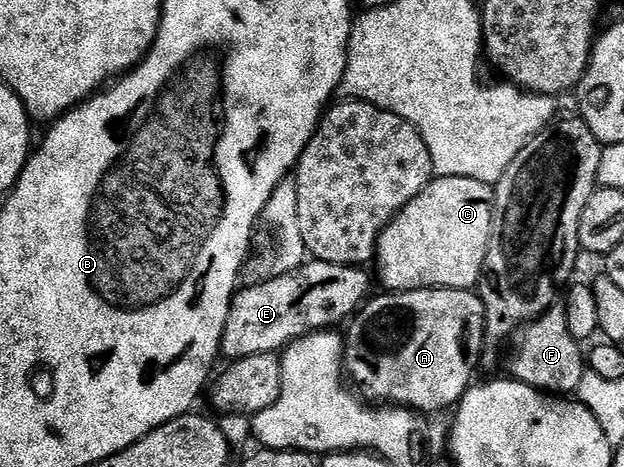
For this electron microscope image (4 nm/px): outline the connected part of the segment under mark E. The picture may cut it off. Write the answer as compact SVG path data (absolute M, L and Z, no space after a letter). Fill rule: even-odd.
M308 260L294 272L286 272L286 276L237 289L220 345L221 355L225 359L235 360L275 354L308 334L336 328L339 322L347 323L369 297L368 289L372 282L374 286L373 275L368 275L366 271L354 266Z

